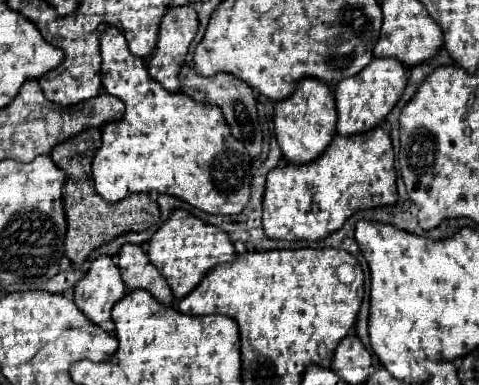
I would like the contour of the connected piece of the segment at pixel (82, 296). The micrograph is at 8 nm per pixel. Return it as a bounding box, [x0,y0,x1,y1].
[75,256,127,334]

